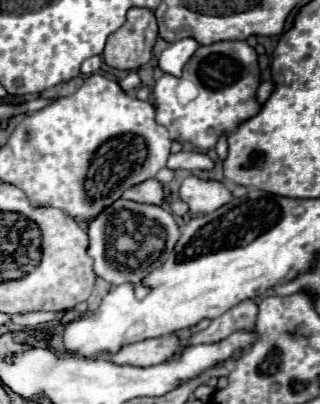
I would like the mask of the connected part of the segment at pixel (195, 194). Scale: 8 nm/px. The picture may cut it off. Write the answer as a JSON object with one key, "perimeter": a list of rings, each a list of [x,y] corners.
{"perimeter":[[[194,175],[186,177],[178,189],[180,201],[184,201],[194,215],[204,215],[216,211],[220,205],[226,205],[232,195],[218,181],[202,181]]]}

